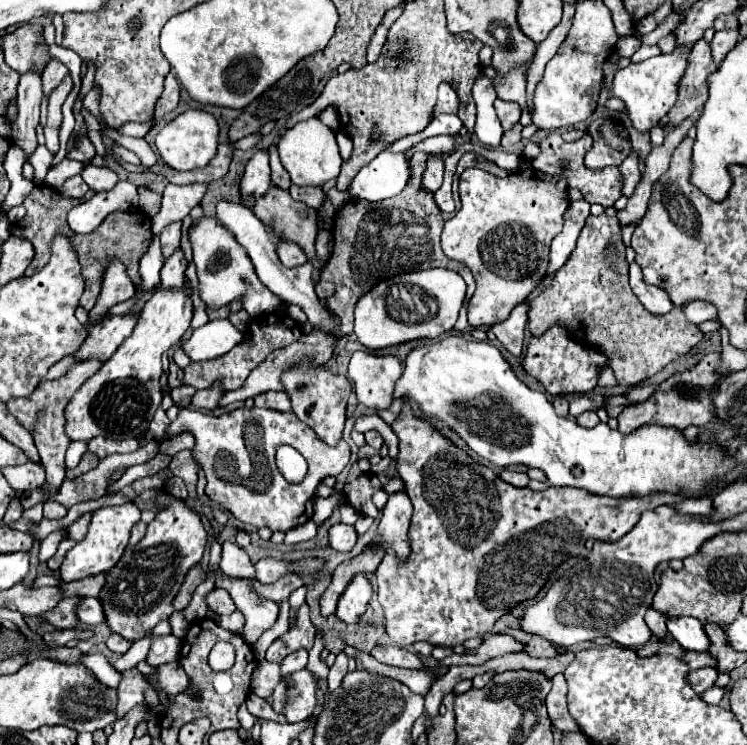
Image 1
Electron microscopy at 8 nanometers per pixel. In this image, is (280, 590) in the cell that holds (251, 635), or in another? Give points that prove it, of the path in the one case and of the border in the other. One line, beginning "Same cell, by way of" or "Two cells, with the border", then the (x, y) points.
Two cells, with the border (252, 580), (252, 590), (256, 592), (256, 594), (260, 596), (260, 598), (265, 598), (269, 601), (275, 601), (275, 603), (278, 603)

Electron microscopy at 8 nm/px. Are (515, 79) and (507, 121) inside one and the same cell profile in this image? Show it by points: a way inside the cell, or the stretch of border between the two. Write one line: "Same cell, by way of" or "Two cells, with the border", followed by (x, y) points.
Two cells, with the border (498, 98), (503, 99), (503, 101), (518, 103), (520, 105), (520, 108), (522, 109), (521, 121)

